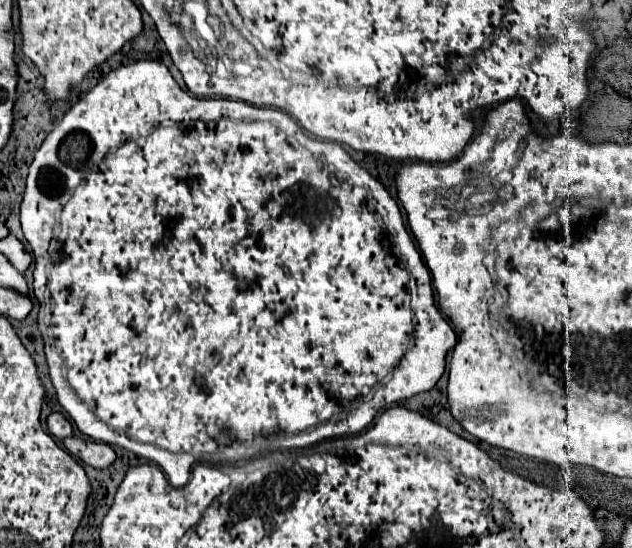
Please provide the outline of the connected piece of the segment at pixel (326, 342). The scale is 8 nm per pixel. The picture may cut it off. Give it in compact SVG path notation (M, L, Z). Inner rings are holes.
M136 61L110 71L64 115L64 119L52 129L52 133L44 139L42 147L34 155L30 173L26 177L24 199L20 205L20 221L24 237L30 243L34 255L34 295L40 303L38 329L44 337L50 379L56 389L58 403L64 407L70 419L74 419L76 427L84 435L108 445L118 445L136 453L138 457L146 457L158 463L174 487L186 485L190 467L196 461L238 463L256 455L264 455L264 451L306 447L316 441L342 435L350 435L346 437L346 445L350 445L350 449L362 449L362 445L402 445L404 433L406 429L410 429L410 417L412 423L416 423L416 417L420 415L416 411L408 411L406 407L386 409L366 433L360 431L364 431L372 423L382 407L434 389L444 373L446 353L456 345L458 335L436 307L428 269L416 243L402 223L396 201L388 195L378 179L372 177L348 155L341 144L312 135L296 119L276 107L254 107L250 103L240 103L234 99L200 99L188 95L178 87L168 67L158 61ZM162 117L170 117L170 123L162 125ZM56 223L58 241L62 242L59 250L54 233ZM412 309L416 317L416 331L412 323ZM412 337L416 337L416 343L410 351L406 351ZM270 429L278 429L278 433L286 433L286 437L266 439L262 445L262 453L258 453L260 449L250 451L246 443L240 443L254 441L254 437L262 437L262 433L270 433Z

